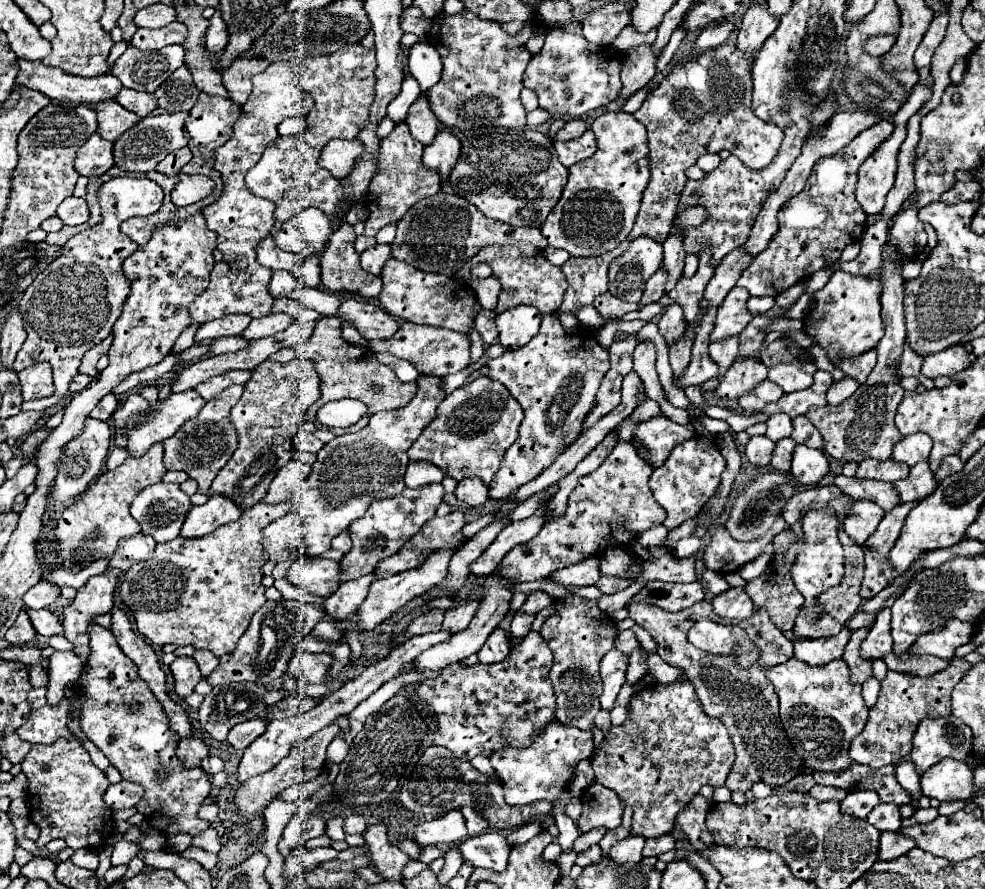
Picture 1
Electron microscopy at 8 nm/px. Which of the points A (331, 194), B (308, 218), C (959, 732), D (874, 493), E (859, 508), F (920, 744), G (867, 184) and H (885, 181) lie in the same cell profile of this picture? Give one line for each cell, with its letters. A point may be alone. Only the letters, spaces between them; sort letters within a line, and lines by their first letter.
A
B
C F
D
E
G H

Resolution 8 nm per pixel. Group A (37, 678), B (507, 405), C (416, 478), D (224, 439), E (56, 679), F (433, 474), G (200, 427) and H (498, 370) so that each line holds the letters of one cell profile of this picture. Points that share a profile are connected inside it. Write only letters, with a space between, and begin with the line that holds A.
A
B
C F
D G
E
H

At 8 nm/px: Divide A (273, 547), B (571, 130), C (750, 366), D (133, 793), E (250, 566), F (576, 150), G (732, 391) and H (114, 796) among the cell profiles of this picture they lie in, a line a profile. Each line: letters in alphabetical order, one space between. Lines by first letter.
A
B
C G
D H
E
F

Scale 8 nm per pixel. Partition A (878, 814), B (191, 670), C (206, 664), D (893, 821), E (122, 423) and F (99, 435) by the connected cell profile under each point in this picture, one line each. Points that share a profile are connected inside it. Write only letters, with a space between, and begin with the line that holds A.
A D
B
C
E
F

